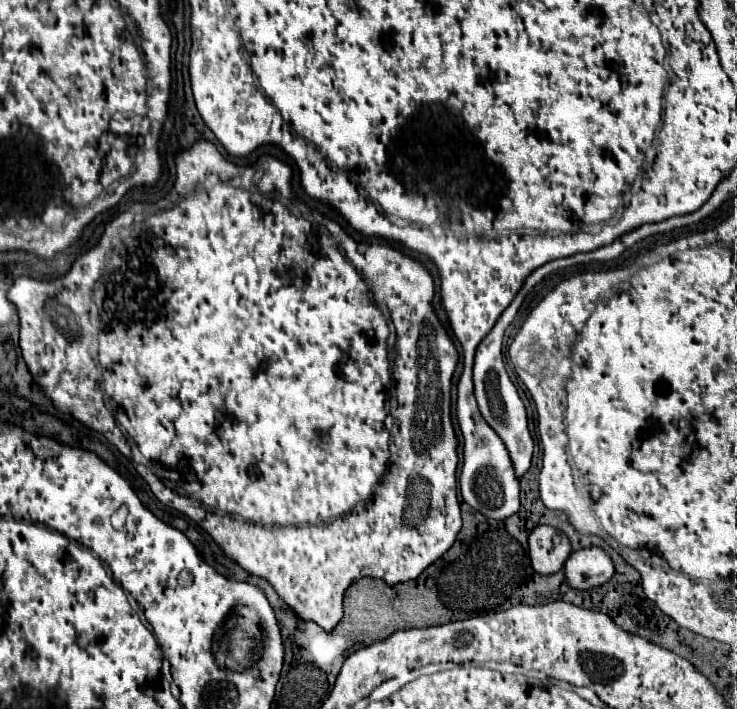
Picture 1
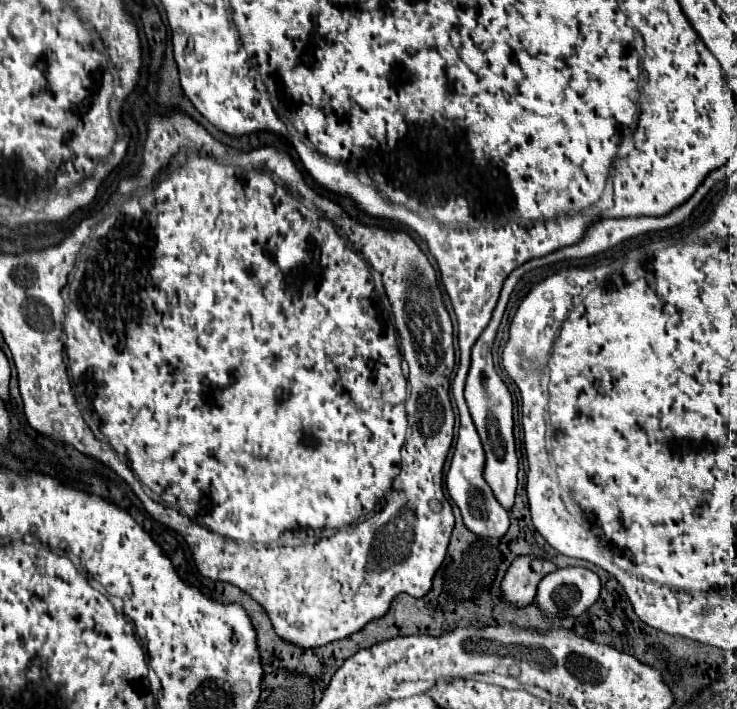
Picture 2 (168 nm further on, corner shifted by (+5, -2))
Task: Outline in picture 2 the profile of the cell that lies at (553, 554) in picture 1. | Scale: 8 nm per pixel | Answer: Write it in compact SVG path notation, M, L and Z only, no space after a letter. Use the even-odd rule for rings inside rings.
M530 554L518 556L502 582L504 598L516 606L528 606L536 596L540 580L554 570L556 566L550 560L542 560Z

